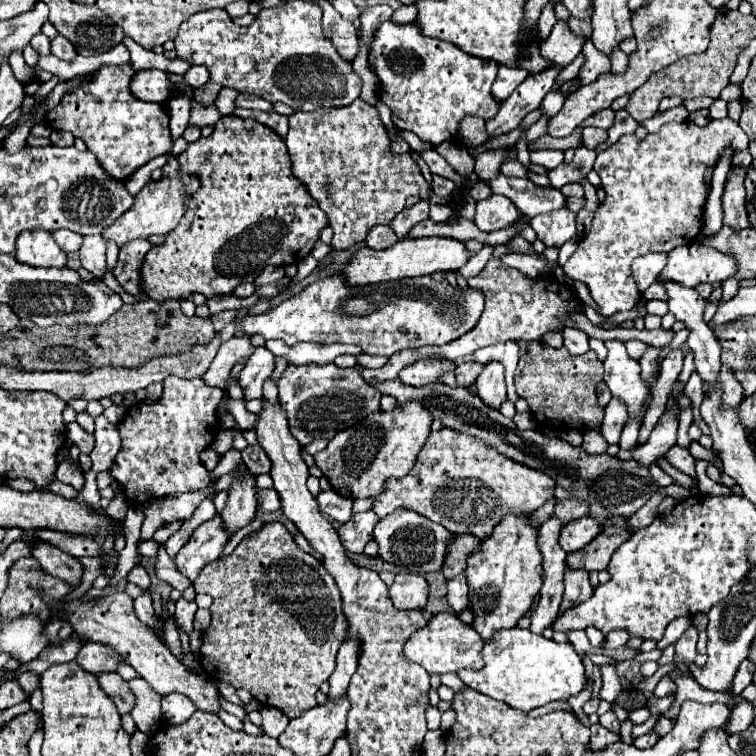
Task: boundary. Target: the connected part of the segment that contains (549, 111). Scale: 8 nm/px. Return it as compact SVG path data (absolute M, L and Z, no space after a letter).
M550 90L550 92L544 96L542 104L540 104L542 116L546 116L546 118L554 118L554 114L558 114L558 112L560 112L560 108L562 108L564 100L566 100L566 98L564 98L560 92Z

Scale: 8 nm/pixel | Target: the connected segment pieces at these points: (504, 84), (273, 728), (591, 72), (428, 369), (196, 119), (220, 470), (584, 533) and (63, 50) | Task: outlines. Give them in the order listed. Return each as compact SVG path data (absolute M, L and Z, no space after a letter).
M502 66L498 70L498 78L496 78L494 86L492 86L492 94L494 96L500 96L500 100L508 98L514 92L514 88L520 82L524 82L526 76L528 76L528 72L524 72L524 68L518 68L518 66Z
M272 706L262 708L260 714L262 714L262 718L264 718L262 730L264 730L268 736L274 736L274 738L278 738L278 736L286 730L286 726L288 726L288 722L290 722L288 716L284 716L284 712L280 712L280 710L272 708Z
M588 40L588 44L584 44L582 52L586 54L586 62L578 72L582 86L594 82L602 74L610 74L610 60L602 52L596 52L596 48L594 48L594 44L590 44L590 40Z
M418 360L412 366L404 368L398 378L410 386L424 386L428 382L436 382L440 376L452 370L456 370L456 364L450 360Z
M198 100L190 102L190 120L188 126L196 126L196 128L204 128L204 126L216 126L216 122L222 118L222 114L218 112L216 104L208 104L204 106Z
M230 448L230 450L222 456L222 460L218 462L218 466L210 472L210 476L212 476L212 478L224 476L224 474L230 472L232 468L236 468L236 464L240 464L240 462L242 462L242 452L236 450L236 448Z
M590 516L574 520L572 524L562 526L560 532L560 546L564 552L576 552L586 548L596 536L600 534L600 528L596 524L596 520L590 520Z
M56 36L50 44L52 44L52 54L58 56L58 58L62 58L62 60L72 62L78 56L76 50L74 50L74 46L64 36Z

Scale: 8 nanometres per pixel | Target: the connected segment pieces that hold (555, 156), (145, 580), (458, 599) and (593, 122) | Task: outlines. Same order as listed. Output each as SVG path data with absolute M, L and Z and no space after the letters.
M530 150L530 158L534 164L540 164L548 170L556 168L564 160L564 152L560 150Z
M138 564L138 566L134 566L134 568L130 570L128 580L134 582L136 586L140 586L142 590L148 590L148 588L150 588L150 576L148 576L148 572L144 570L142 564Z
M460 574L456 580L448 582L448 604L456 614L460 614L464 608L468 608L468 586L464 574Z
M608 108L604 112L596 112L596 116L584 120L584 128L586 126L596 126L596 128L608 130L608 128L612 128L612 124L614 124L614 110L612 108Z

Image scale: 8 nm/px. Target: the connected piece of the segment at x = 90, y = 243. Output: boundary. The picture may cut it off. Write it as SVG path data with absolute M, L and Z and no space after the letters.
M82 236L82 248L80 248L80 262L86 270L90 270L96 278L102 278L106 272L106 244L102 236Z

